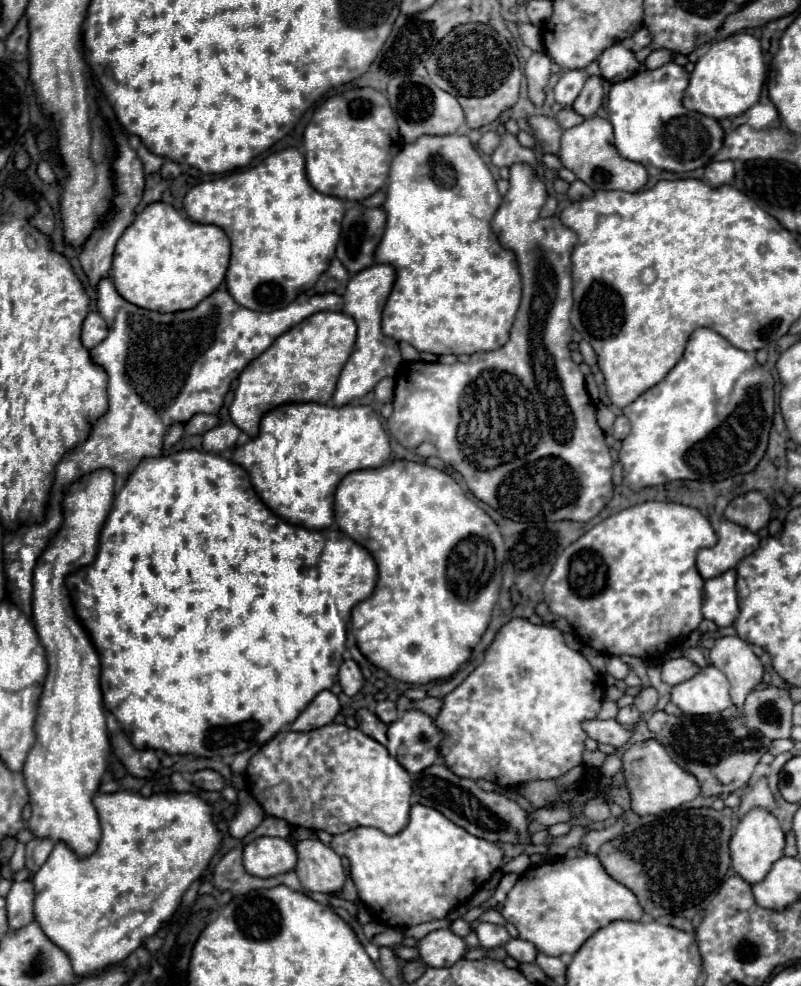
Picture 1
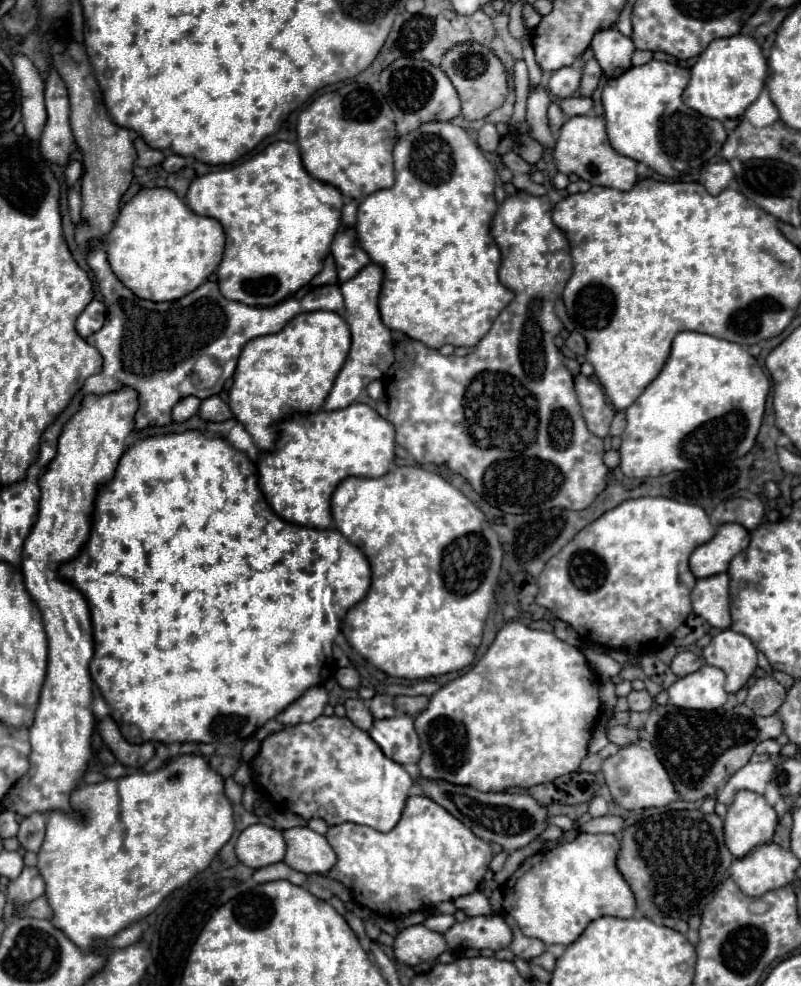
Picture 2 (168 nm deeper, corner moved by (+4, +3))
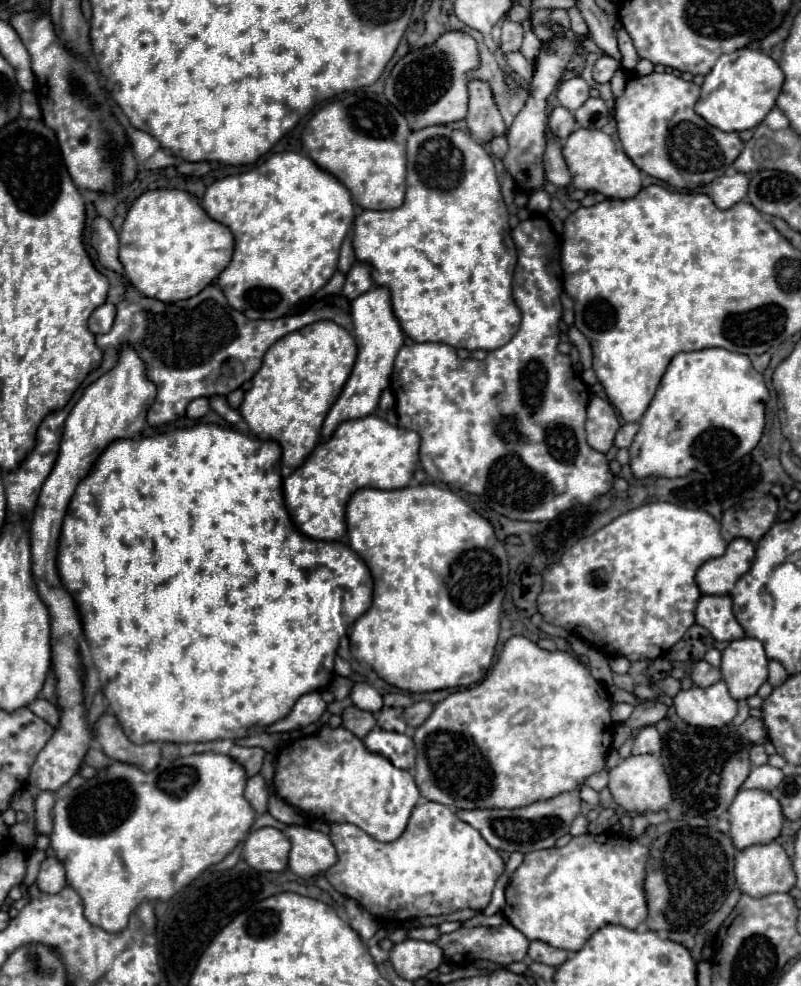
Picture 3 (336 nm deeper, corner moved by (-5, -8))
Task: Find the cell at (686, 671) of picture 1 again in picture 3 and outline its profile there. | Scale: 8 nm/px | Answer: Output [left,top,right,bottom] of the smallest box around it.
[691,660,721,686]

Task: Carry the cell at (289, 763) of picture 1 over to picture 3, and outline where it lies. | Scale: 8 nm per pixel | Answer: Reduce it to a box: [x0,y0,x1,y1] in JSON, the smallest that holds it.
[275,726,419,842]

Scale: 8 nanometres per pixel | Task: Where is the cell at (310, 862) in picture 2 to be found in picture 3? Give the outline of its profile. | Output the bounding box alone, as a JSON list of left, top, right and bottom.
[285,826,337,878]

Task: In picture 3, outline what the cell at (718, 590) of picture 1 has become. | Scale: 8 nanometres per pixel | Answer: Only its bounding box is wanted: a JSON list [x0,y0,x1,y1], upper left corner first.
[695,596,745,642]

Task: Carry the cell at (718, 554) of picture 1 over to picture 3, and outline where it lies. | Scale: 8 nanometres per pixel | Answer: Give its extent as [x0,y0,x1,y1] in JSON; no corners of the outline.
[695,538,755,594]

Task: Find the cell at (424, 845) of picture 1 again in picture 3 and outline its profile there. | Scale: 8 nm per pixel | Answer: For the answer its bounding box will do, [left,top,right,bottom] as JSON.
[325,802,505,920]

